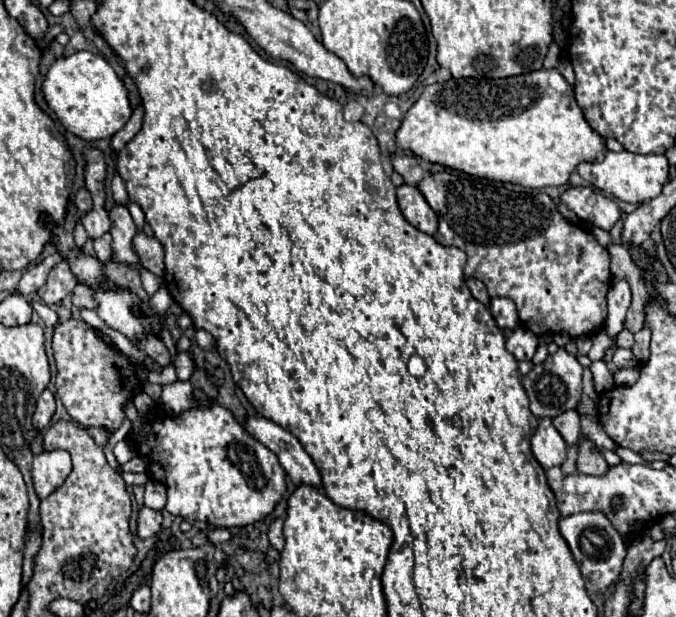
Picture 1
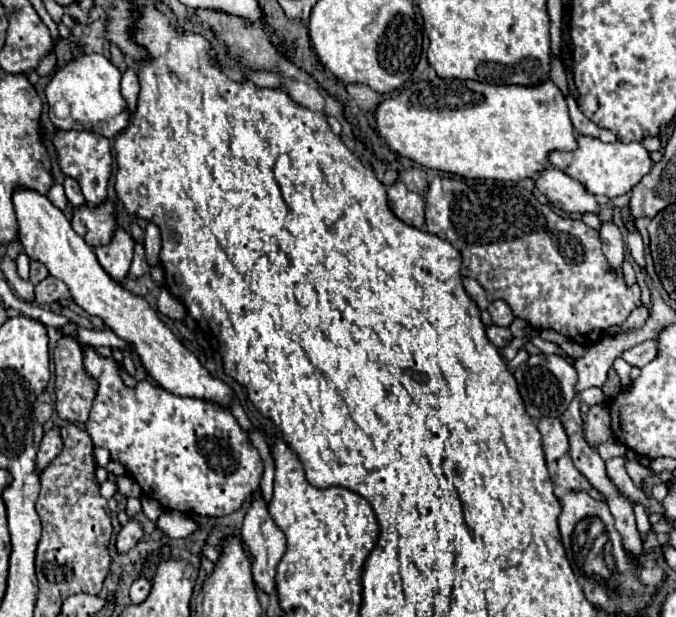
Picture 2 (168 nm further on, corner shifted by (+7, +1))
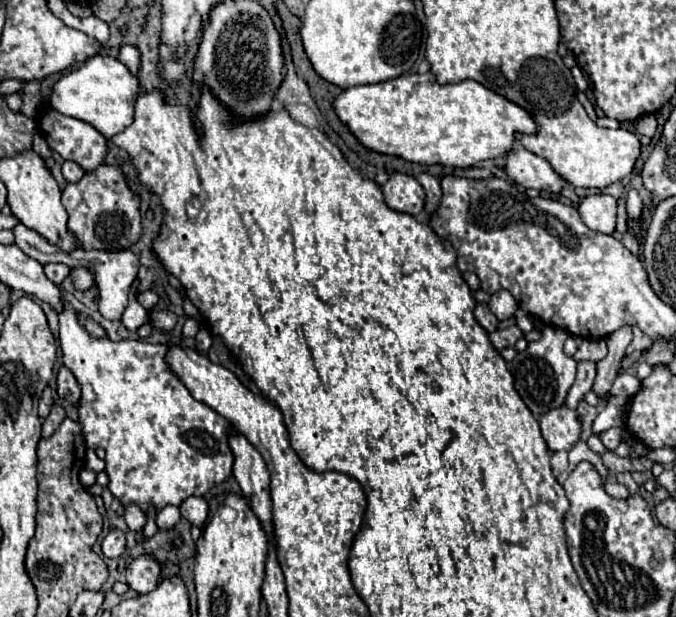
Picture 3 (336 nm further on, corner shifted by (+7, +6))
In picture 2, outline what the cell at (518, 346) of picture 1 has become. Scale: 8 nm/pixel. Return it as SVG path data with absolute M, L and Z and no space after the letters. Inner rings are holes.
M491 324L491 326L487 326L487 338L489 338L497 348L503 348L503 346L507 346L507 342L509 342L513 336L511 336L509 328L501 328L501 326Z

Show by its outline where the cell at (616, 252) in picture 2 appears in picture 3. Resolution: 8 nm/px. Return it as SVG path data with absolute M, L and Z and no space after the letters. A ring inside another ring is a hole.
M591 195L581 199L577 207L585 225L593 231L613 235L615 219L617 219L617 201L609 195Z

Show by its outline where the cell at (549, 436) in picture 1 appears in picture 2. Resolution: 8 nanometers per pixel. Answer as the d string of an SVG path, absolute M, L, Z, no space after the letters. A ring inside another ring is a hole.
M541 418L537 428L543 436L543 450L547 462L555 462L569 452L569 438L559 418Z

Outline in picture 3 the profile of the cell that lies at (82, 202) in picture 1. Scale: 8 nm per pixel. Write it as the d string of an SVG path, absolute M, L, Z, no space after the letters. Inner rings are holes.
M73 161L63 163L63 177L67 179L67 183L77 183L83 175L85 175L85 171L77 163L73 163Z

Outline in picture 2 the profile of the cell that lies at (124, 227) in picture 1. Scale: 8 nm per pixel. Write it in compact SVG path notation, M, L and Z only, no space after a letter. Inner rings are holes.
M119 228L111 240L111 244L107 246L101 246L101 248L95 248L95 254L97 254L97 260L99 264L103 266L103 270L115 280L115 282L123 282L129 274L129 268L131 268L131 260L133 260L133 238L123 230Z

